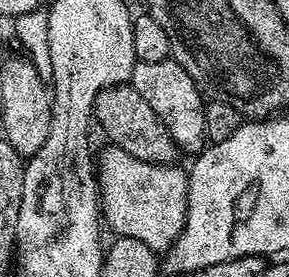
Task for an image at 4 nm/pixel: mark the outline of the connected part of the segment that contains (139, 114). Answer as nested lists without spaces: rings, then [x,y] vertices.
[[[131,84],[107,87],[98,92],[94,122],[98,130],[100,126],[111,145],[122,148],[122,152],[130,152],[130,156],[135,159],[164,165],[173,165],[179,161],[178,147],[166,124],[158,120],[158,112],[154,112],[154,108],[150,108],[150,104],[142,100],[140,93]]]

